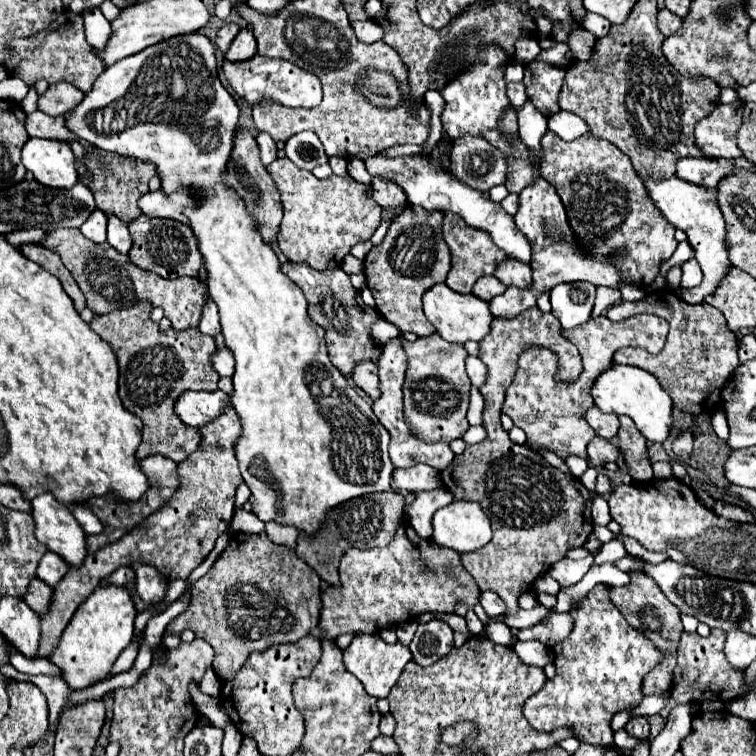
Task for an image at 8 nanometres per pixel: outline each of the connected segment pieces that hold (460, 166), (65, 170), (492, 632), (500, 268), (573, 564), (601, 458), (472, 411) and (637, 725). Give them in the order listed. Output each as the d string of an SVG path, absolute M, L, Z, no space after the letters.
M469 137L453 141L451 173L479 191L489 191L493 185L505 183L507 177L507 159L495 151L485 139Z
M29 139L23 147L21 161L41 185L69 189L79 181L75 155L65 141Z
M489 619L485 623L485 631L487 631L487 637L493 641L493 643L501 643L501 645L507 645L507 647L513 647L515 641L511 639L511 631L505 623L501 623L499 619Z
M507 257L503 263L499 263L493 275L507 287L529 287L531 283L531 267L515 257Z
M587 555L581 561L571 561L571 559L561 559L551 565L549 575L561 585L561 587L571 587L583 579L583 575L589 571L593 563L593 555Z
M595 437L589 443L587 453L589 453L589 459L593 465L605 465L607 461L617 461L617 457L619 457L617 445L613 445L611 441L601 439L601 437Z
M477 389L471 391L471 403L467 411L467 421L469 425L481 425L481 413L483 413L483 397Z
M635 717L625 725L625 731L635 739L647 739L649 737L649 723L645 717Z

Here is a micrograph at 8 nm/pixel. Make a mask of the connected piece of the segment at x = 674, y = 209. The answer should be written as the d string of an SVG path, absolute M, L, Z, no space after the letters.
M671 177L671 179L645 179L643 181L649 199L653 201L653 205L661 211L661 215L677 229L683 229L687 233L687 239L691 243L691 247L695 249L695 259L699 261L699 265L703 267L703 283L699 287L687 289L687 295L679 295L681 301L695 305L695 303L703 303L703 299L707 295L711 295L711 291L715 291L715 287L719 285L719 281L723 279L725 271L729 271L731 261L727 259L727 247L723 243L723 235L725 235L725 223L723 223L723 215L717 203L717 187L709 189L703 185L695 185L695 183L687 183L679 177Z

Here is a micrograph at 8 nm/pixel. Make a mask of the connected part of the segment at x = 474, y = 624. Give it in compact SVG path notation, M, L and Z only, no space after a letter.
M469 609L469 611L467 611L465 621L467 621L467 629L469 629L473 635L479 635L479 633L483 631L483 621L475 615L475 611L473 611L473 609Z

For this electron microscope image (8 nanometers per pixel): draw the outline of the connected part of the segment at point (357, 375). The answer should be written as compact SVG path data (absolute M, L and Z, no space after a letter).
M363 361L359 367L353 371L353 381L357 387L361 387L373 401L381 397L379 389L379 375L377 375L377 365L373 361Z

